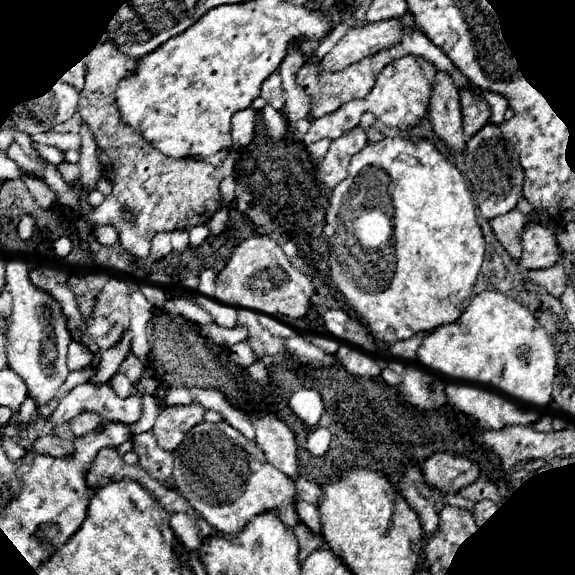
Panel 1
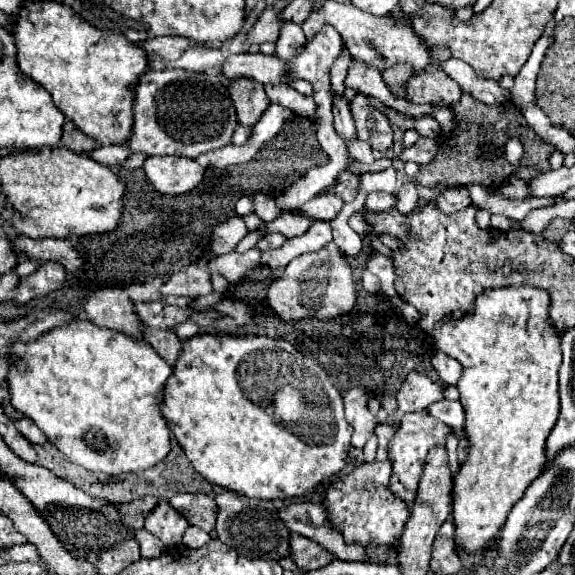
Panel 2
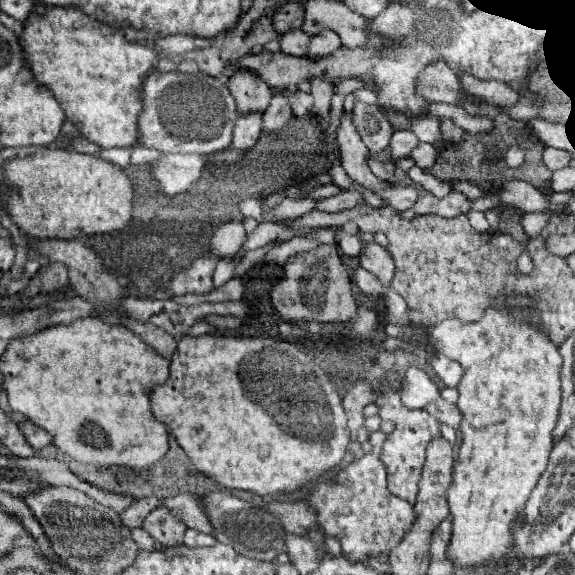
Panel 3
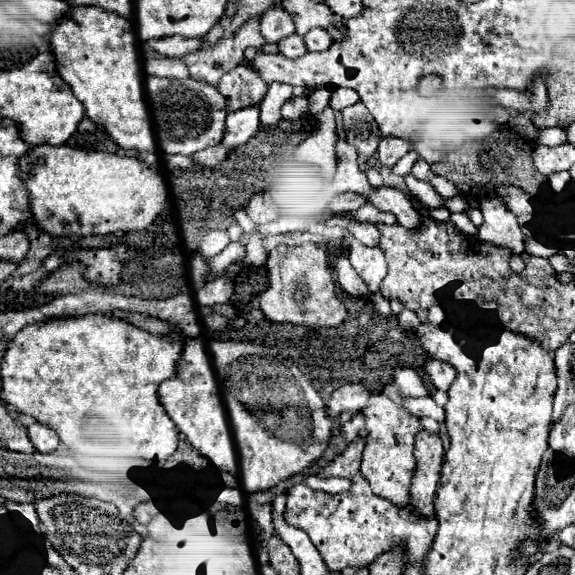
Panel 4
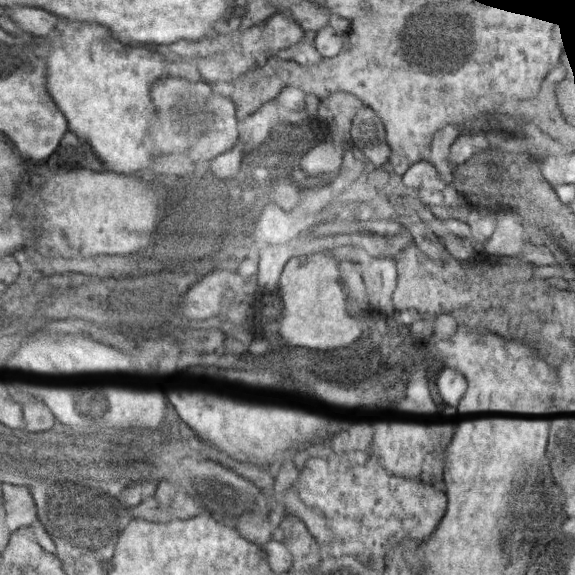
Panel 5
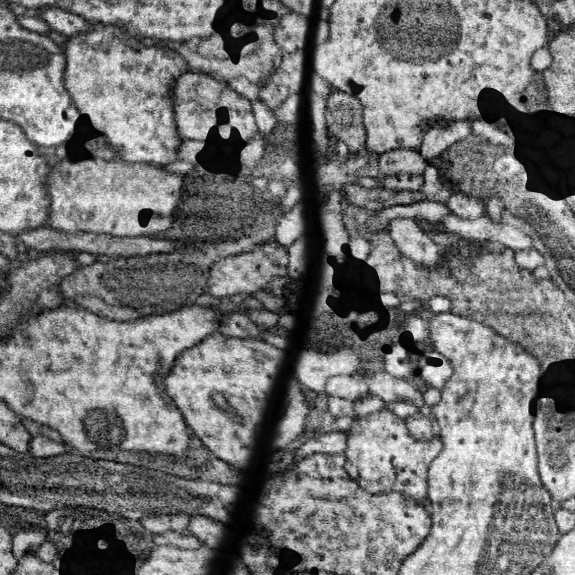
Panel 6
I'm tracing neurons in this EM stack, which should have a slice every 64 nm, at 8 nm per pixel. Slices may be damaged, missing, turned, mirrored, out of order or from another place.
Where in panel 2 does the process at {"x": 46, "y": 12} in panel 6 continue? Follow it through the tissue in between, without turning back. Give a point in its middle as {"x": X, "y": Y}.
{"x": 10, "y": 2}

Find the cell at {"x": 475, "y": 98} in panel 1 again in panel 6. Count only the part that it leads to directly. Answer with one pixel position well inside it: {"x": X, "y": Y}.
{"x": 262, "y": 559}

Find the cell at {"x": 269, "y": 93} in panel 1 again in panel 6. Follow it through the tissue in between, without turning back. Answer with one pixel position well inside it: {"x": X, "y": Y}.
{"x": 390, "y": 390}

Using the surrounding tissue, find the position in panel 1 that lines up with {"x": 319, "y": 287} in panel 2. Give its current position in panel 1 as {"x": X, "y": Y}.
{"x": 264, "y": 274}

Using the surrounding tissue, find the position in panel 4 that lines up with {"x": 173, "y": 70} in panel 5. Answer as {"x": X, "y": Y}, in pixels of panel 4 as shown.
{"x": 158, "y": 67}

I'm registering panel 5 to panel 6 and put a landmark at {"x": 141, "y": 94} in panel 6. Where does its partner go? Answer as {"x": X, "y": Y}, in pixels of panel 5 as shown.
{"x": 127, "y": 100}

